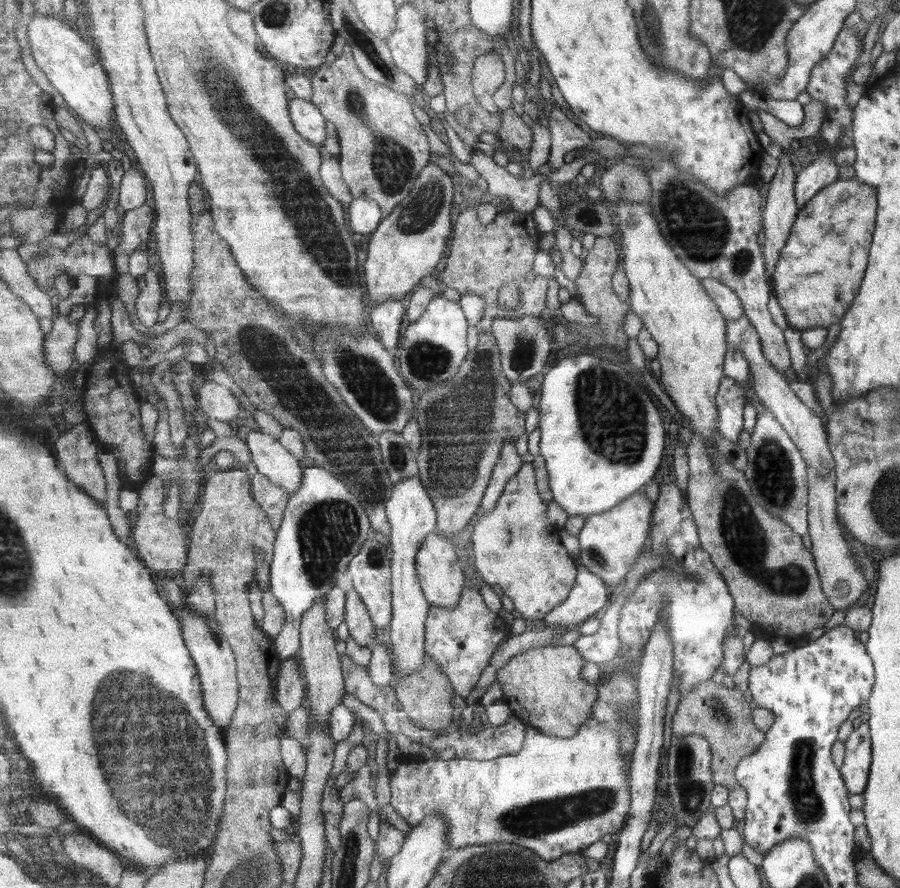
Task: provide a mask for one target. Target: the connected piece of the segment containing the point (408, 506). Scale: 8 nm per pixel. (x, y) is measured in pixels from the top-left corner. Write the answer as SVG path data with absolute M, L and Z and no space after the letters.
M419 476L400 480L392 490L386 511L392 526L389 538L392 553L393 618L390 639L394 659L394 674L415 674L425 666L426 622L432 608L420 583L416 556L425 539L438 532L438 514L429 492Z

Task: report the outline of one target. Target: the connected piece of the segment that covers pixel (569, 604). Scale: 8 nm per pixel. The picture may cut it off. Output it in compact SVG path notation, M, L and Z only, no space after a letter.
M579 563L575 586L565 602L544 618L546 626L575 629L603 610L608 597L608 584Z

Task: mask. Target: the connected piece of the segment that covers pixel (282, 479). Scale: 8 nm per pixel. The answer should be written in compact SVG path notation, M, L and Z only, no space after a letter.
M251 431L244 440L257 470L268 475L285 489L289 498L293 498L304 477L305 468L301 467L299 459L280 440L262 431Z

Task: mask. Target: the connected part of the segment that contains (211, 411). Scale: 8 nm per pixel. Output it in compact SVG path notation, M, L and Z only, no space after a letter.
M212 378L203 382L198 396L197 404L203 417L209 416L228 423L231 420L235 420L239 416L239 412L241 412L241 404L235 398L235 394L227 386L215 384Z

